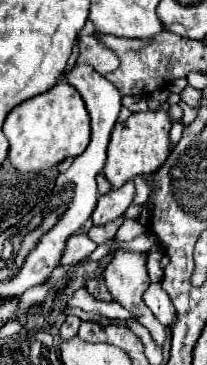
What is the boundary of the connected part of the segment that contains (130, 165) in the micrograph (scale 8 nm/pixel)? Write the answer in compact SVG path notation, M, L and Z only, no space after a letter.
M163 109L159 111L145 111L145 113L131 113L131 117L123 123L117 123L113 127L109 147L107 147L107 163L105 163L105 177L109 183L119 189L123 183L137 175L155 173L161 163L171 153L171 115Z

